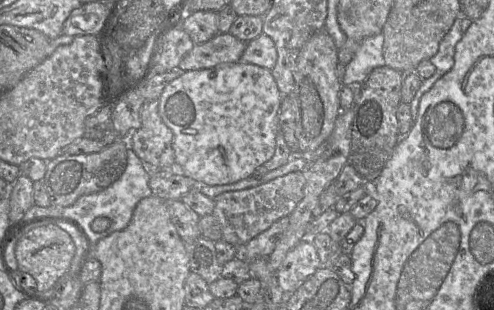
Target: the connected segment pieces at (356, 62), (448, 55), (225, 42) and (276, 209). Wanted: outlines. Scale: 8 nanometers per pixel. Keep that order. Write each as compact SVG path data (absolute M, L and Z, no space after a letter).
M381 32L364 39L355 52L354 57L346 65L343 86L359 87L373 69L384 66L384 35Z
M461 16L455 19L451 29L441 40L438 52L429 59L429 61L435 66L436 71L431 77L422 81L416 95L409 104L411 108L412 125L417 118L419 103L422 96L428 92L434 83L454 65L455 46L463 36L461 31L461 21Z
M218 33L209 41L194 45L181 60L182 71L212 68L224 63L238 62L246 48L243 42L231 33Z
M296 171L255 187L216 196L212 214L221 226L222 239L236 247L242 247L280 218L289 216L304 196L305 183L305 173Z

